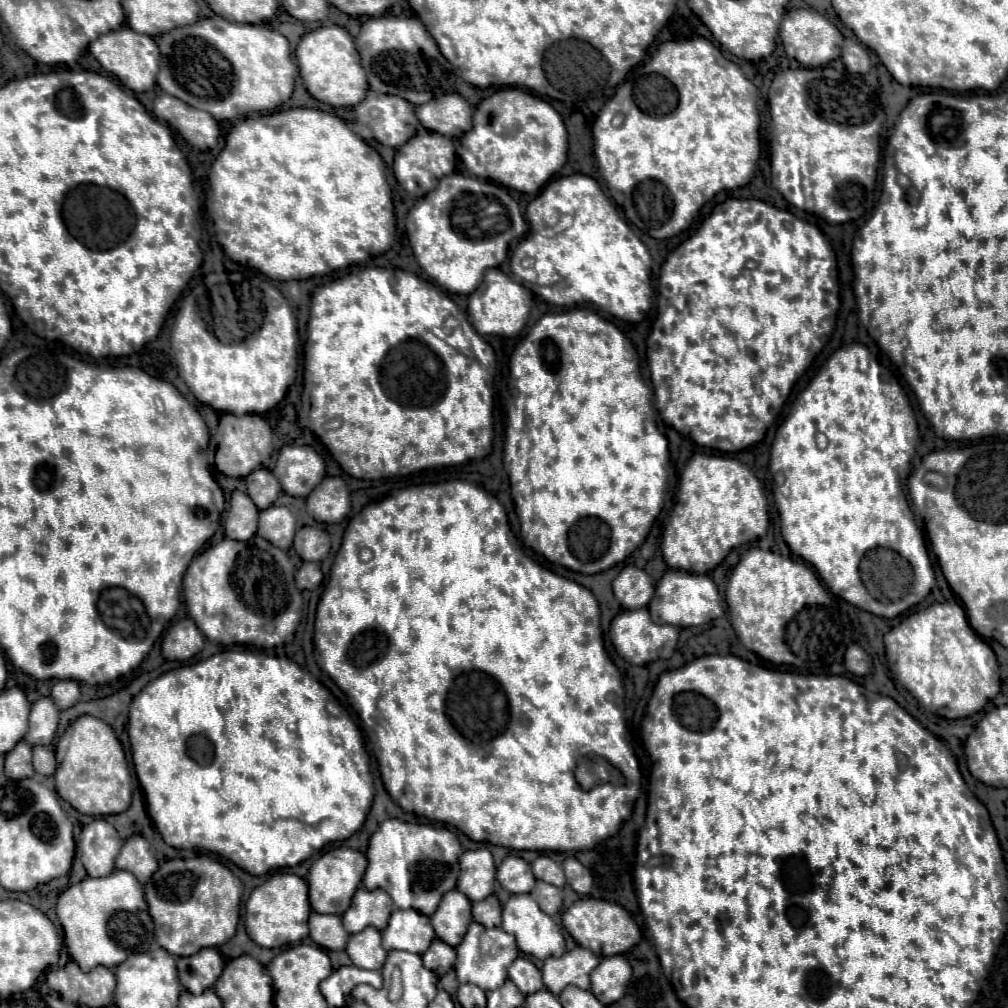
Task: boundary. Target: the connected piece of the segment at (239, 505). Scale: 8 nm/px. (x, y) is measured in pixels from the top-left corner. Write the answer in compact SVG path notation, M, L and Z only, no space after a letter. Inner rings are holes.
M234 491L230 499L230 509L222 517L224 533L236 541L248 541L258 529L258 509L246 493Z

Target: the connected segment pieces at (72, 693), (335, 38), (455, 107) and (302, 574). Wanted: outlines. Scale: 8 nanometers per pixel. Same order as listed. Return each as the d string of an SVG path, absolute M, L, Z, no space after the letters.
M56 681L52 685L52 699L58 705L58 709L68 709L80 699L80 685L78 681Z
M338 25L318 27L306 33L296 47L296 59L308 93L322 103L334 107L350 107L362 101L368 91L366 71L360 65L360 57L354 47L354 37Z
M444 93L416 107L420 123L436 133L460 139L472 125L472 107L458 93Z
M304 563L296 573L298 589L316 589L322 583L322 571L318 563Z

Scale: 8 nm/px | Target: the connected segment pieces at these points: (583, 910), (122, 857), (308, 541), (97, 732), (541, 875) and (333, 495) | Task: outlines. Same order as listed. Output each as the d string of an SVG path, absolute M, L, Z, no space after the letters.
M584 897L572 903L564 913L562 913L562 923L568 929L568 933L576 939L578 945L590 949L592 953L598 953L600 957L608 955L622 955L630 951L638 941L640 941L640 929L632 915L620 907L618 903L610 903L604 899L594 899L594 897Z
M132 835L124 841L124 847L116 859L116 869L126 869L146 883L158 869L158 861L150 849L150 843L142 835Z
M302 527L296 531L294 551L304 561L322 561L330 551L330 535L318 527Z
M92 715L78 717L60 737L56 745L56 791L78 813L104 817L112 813L124 813L130 807L130 771L120 741L112 727Z
M540 855L534 863L532 863L532 873L536 879L540 881L546 881L550 885L556 885L556 887L564 887L566 885L566 877L564 877L564 869L552 861L550 857L546 855Z
M326 477L306 499L308 513L320 523L338 523L350 511L350 491L342 477Z

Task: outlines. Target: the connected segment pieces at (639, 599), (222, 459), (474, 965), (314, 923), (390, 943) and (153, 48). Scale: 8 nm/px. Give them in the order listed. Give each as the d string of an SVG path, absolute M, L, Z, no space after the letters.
M626 565L612 583L614 597L622 603L624 609L646 607L654 595L652 577L634 565Z
M222 415L226 417L226 427L222 425L222 429L208 429L210 439L206 454L208 457L211 471L213 471L216 454L216 467L220 473L228 475L228 477L246 477L248 473L252 473L258 467L266 467L270 463L270 453L272 453L272 429L270 425L264 421L262 415Z
M476 921L470 923L470 929L466 933L466 937L462 939L462 943L456 947L456 975L460 983L474 983L484 991L490 989L498 989L498 985L504 985L506 977L508 977L508 965L520 955L514 937L510 937L506 931L502 931L500 927L484 927Z
M312 913L308 925L310 925L312 941L320 943L320 947L330 949L330 951L340 951L346 947L348 933L346 933L340 917Z
M396 909L388 927L382 931L382 945L386 951L400 949L408 953L424 953L434 937L428 915L416 909Z
M122 27L116 31L108 31L104 35L100 35L98 39L94 39L90 43L90 53L98 59L98 63L102 65L104 71L112 73L114 77L118 77L128 89L132 89L134 93L140 91L148 91L156 85L156 73L158 73L158 59L160 59L160 51L156 41L150 35L142 35L132 31L130 27Z

